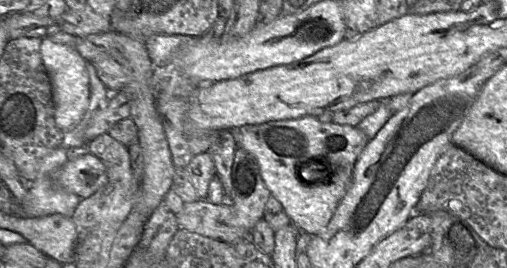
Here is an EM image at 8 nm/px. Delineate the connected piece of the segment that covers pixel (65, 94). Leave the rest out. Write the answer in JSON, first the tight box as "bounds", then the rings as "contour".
{"bounds":[40,38,90,133],"contour":[[[43,38],[40,53],[49,74],[54,95],[55,122],[65,133],[74,128],[85,114],[90,101],[90,79],[85,60],[74,48]]]}

